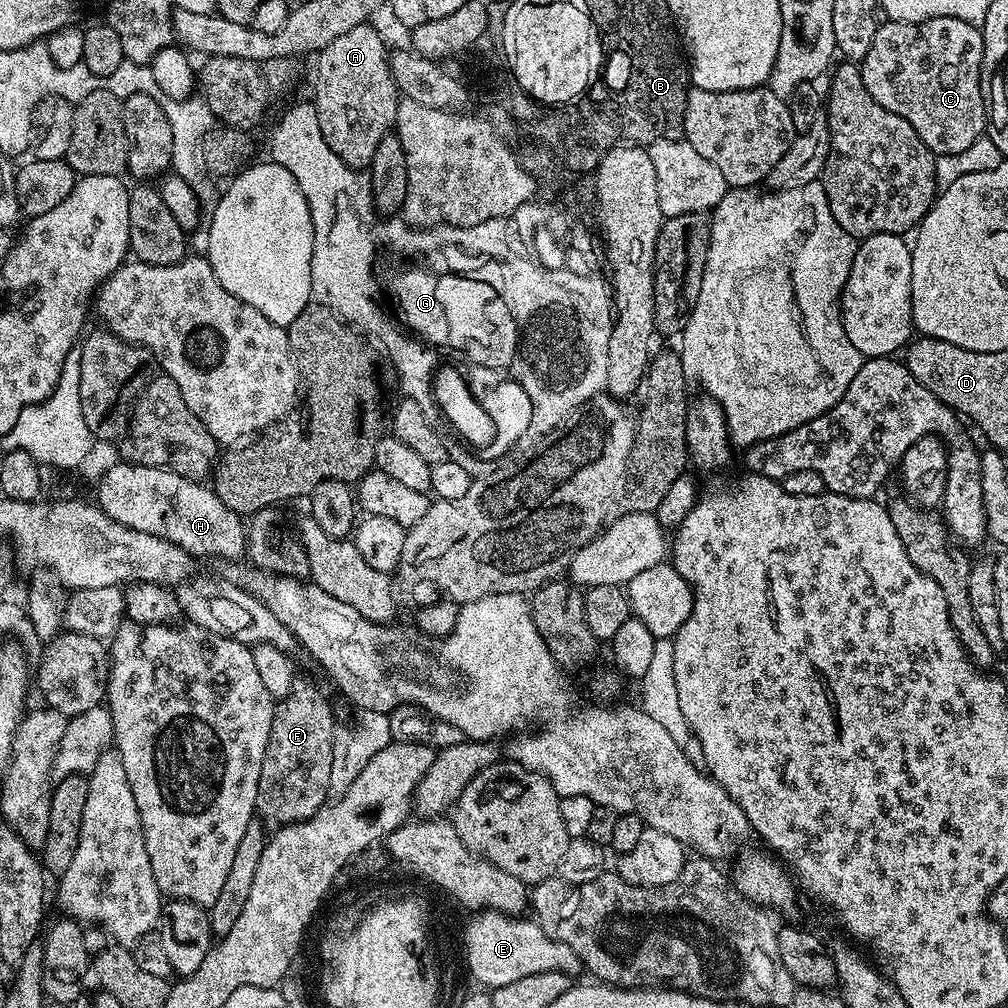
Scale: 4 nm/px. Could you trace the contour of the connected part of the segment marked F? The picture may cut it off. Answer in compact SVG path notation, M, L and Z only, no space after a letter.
M294 680L290 694L275 705L256 795L257 817L270 830L312 817L321 805L327 803L332 744L336 733L331 704L308 680Z

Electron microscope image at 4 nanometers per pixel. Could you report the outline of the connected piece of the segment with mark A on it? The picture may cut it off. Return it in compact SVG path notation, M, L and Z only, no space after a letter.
M371 23L354 26L354 30L346 30L346 34L334 38L330 46L326 46L315 57L316 60L316 124L318 135L326 138L330 150L346 162L346 166L357 170L369 167L374 158L374 150L378 142L388 132L393 131L401 95L396 90L396 83L388 65L389 49L384 49L384 40L380 32L372 28Z

